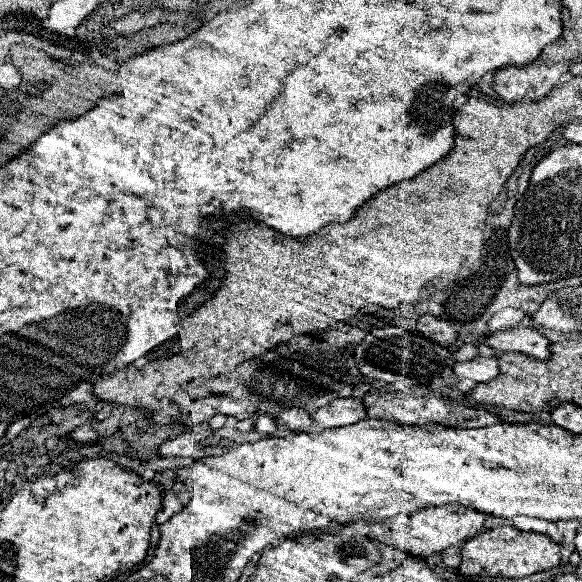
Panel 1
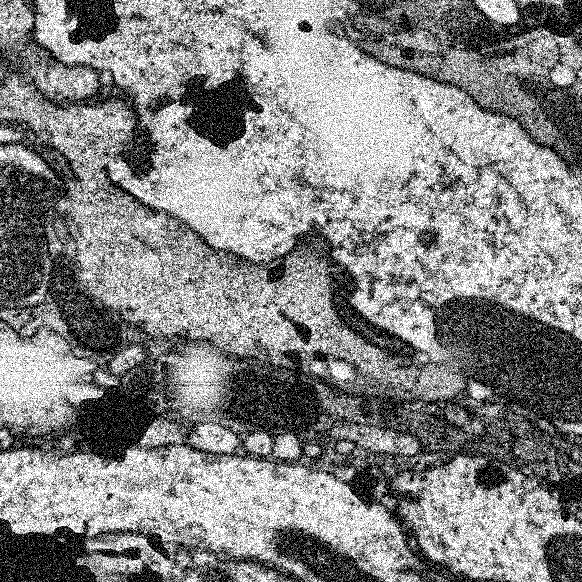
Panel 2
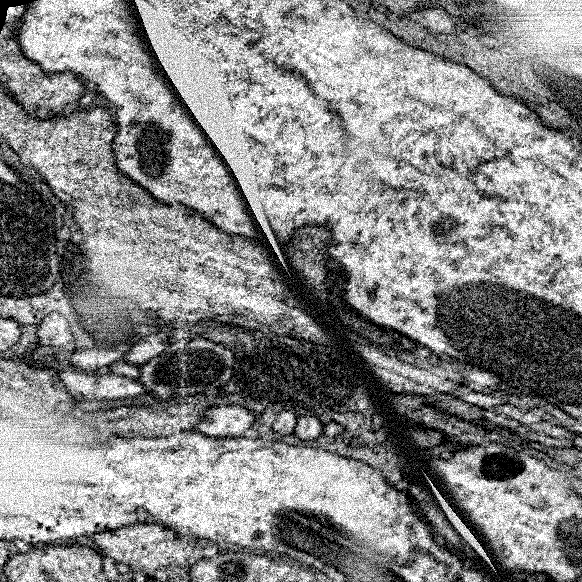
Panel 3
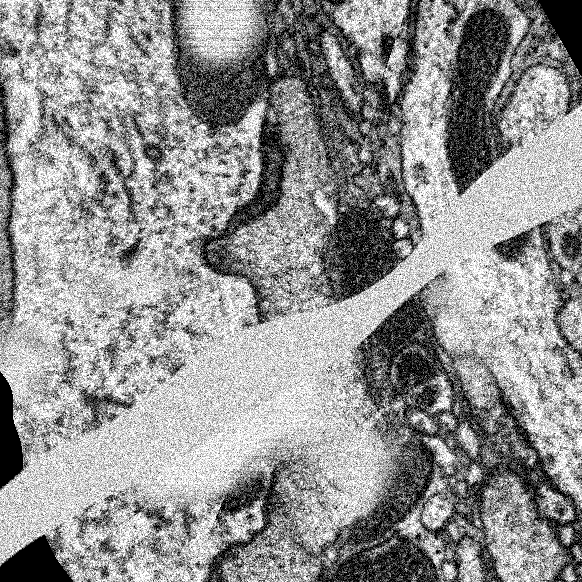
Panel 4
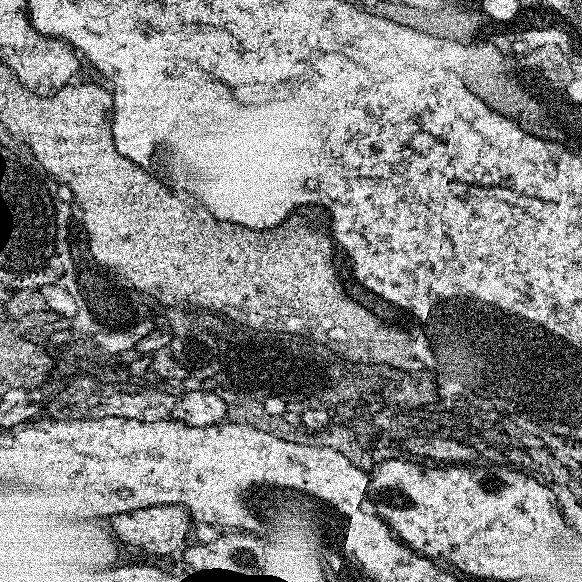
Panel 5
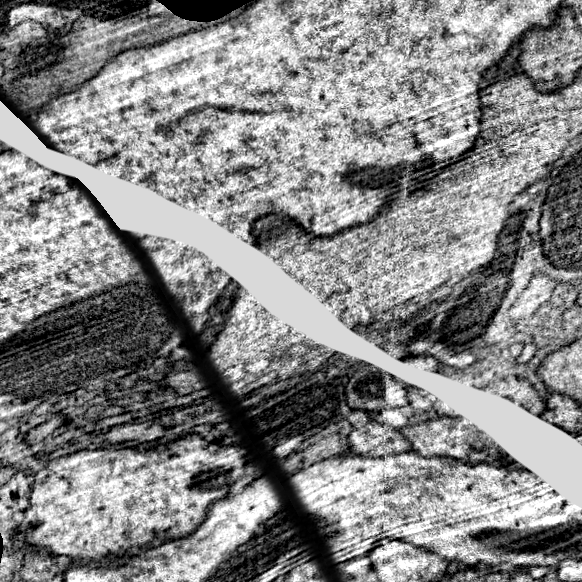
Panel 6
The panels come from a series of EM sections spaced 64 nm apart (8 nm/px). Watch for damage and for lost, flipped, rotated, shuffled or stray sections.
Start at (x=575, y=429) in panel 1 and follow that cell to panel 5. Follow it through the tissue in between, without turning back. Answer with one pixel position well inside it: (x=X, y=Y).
(x=15, y=406)

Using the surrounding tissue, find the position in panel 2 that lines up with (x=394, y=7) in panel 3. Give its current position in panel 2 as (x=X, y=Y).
(x=371, y=24)

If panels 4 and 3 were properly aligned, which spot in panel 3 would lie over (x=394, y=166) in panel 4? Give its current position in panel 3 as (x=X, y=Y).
(x=354, y=454)

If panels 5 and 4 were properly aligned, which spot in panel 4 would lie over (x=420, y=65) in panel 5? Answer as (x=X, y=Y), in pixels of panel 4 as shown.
(x=43, y=253)

